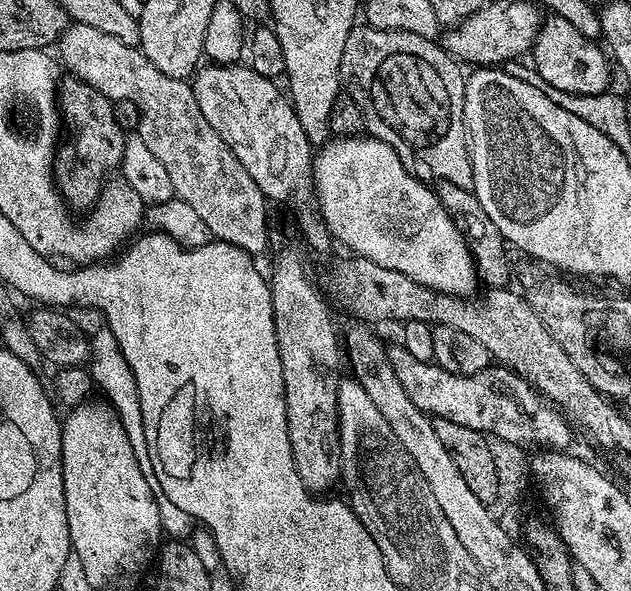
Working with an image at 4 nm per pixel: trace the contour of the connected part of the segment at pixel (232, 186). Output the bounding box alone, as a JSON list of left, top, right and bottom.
[58,22,269,257]

